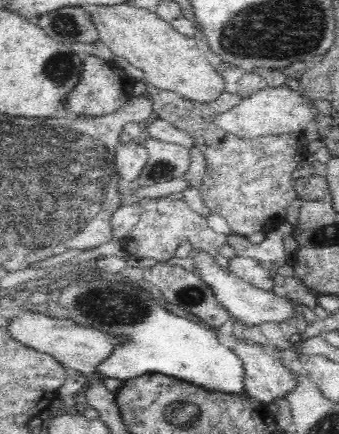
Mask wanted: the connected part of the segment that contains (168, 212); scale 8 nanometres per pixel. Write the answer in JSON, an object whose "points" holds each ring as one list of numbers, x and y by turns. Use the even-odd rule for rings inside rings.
{"points":[[166,196,165,198,149,199,143,202,143,212,138,223,130,229,128,236,120,242,128,257,133,259,155,259,168,261,175,257,175,252,182,247,206,251,224,270,229,267,229,259,225,256,227,235,216,233,206,222,206,218,192,211,181,199]]}

